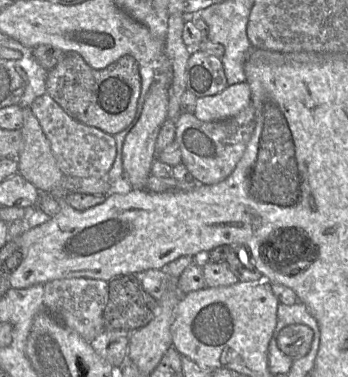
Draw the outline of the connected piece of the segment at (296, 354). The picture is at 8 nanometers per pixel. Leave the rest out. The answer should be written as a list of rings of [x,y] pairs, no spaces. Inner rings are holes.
[[[304,324],[284,327],[277,336],[278,348],[293,361],[301,359],[310,350],[313,331]]]

